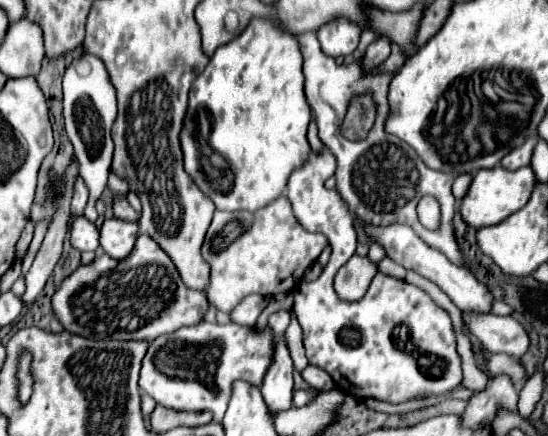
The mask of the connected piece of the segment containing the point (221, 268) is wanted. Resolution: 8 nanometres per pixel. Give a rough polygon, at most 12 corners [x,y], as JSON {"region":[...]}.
{"region":[[280,196],[214,212],[202,256],[208,302],[290,292],[326,236]]}

